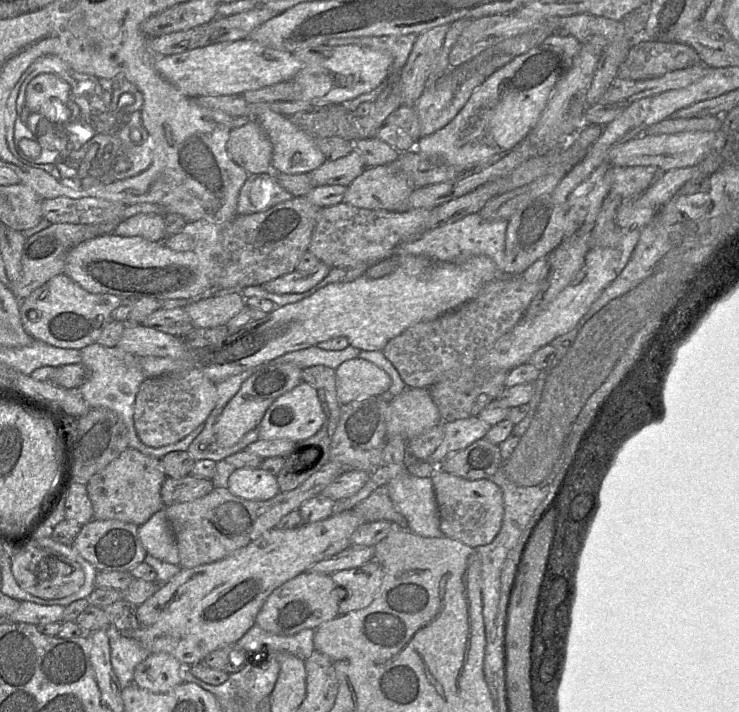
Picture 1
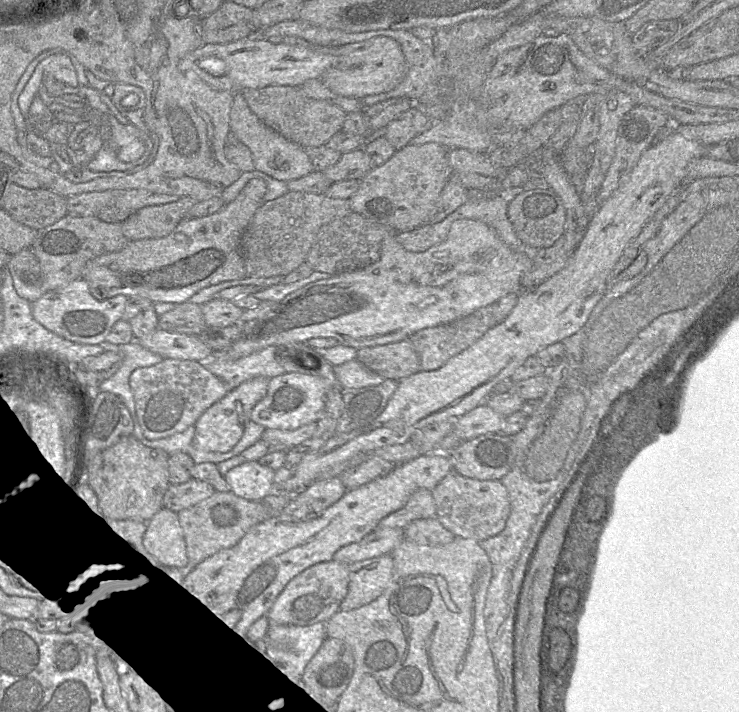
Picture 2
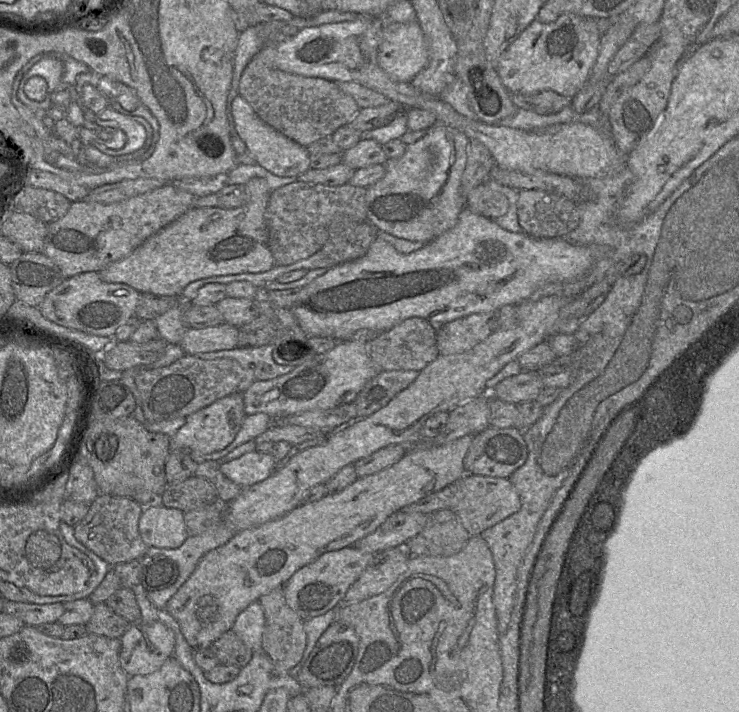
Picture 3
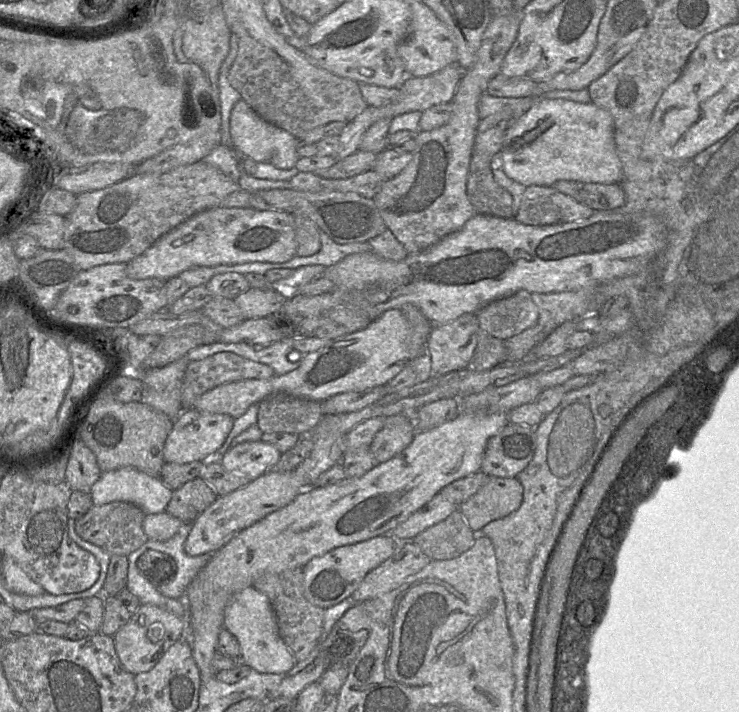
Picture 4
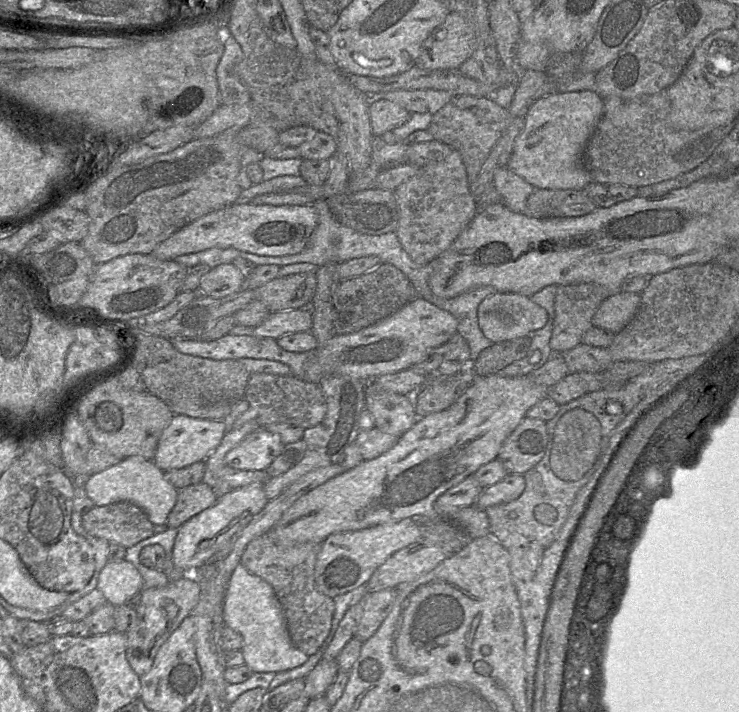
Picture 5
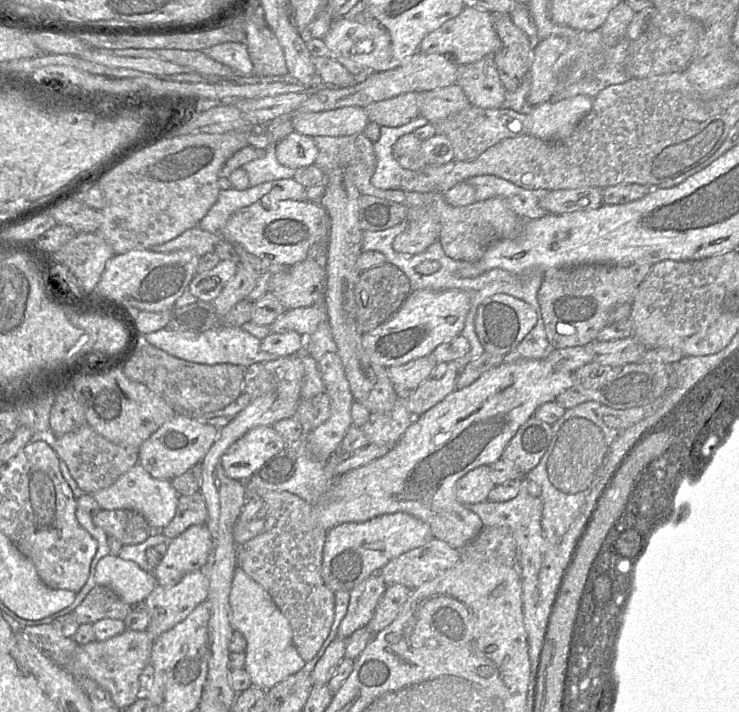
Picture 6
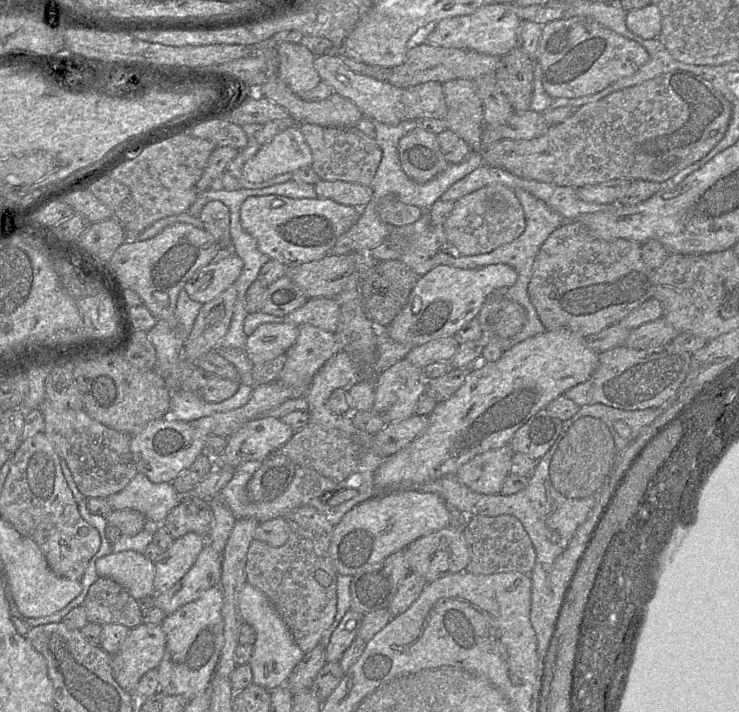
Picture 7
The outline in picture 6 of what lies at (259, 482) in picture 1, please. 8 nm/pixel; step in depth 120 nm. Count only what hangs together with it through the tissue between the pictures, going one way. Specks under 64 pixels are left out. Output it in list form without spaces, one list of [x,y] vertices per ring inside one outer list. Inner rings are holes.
[[[273,426],[255,427],[222,456],[224,472],[231,479],[246,482],[286,446],[287,442]]]

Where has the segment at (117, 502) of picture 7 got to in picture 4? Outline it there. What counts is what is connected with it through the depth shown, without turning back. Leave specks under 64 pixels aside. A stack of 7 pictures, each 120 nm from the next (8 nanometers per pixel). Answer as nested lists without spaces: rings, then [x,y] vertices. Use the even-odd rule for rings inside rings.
[[[126,466],[102,472],[90,495],[93,505],[124,501],[136,505],[147,515],[166,511],[173,490],[160,477]]]

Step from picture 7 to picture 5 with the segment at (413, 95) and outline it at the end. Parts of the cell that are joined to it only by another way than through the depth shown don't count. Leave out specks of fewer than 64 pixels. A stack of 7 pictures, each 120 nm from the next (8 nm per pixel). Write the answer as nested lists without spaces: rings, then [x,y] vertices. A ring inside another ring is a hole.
[[[383,98],[371,99],[368,112],[373,137],[379,137],[387,131],[402,126],[411,115],[399,104]]]

